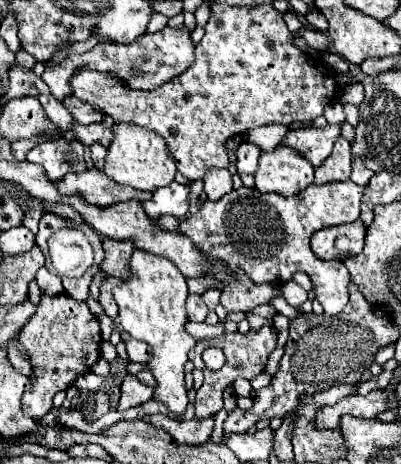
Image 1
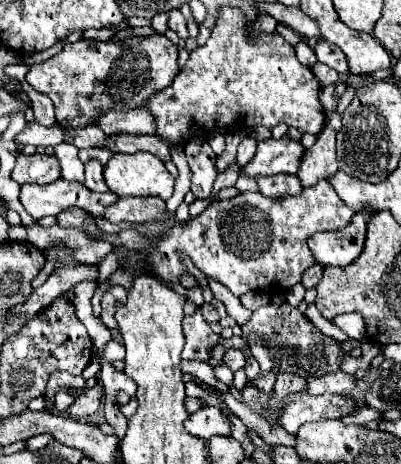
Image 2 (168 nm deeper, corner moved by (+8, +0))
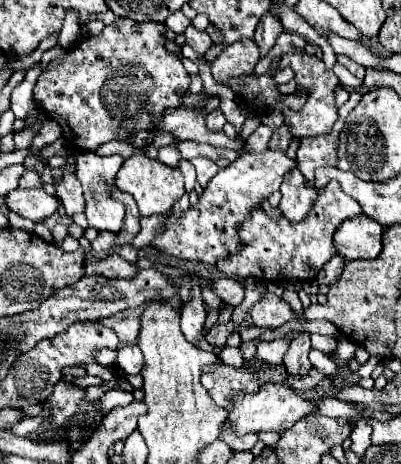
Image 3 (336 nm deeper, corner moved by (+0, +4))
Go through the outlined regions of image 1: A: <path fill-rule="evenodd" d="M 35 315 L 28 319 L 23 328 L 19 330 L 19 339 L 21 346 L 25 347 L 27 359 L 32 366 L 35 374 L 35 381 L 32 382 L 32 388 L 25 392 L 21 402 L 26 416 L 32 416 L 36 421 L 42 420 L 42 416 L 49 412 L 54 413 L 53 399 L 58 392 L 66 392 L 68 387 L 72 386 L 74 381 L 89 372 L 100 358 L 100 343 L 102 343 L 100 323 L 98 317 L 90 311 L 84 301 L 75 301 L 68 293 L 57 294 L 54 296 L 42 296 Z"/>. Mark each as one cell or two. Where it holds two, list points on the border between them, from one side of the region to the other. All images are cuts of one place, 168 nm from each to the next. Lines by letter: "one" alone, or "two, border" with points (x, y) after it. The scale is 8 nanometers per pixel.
A: one

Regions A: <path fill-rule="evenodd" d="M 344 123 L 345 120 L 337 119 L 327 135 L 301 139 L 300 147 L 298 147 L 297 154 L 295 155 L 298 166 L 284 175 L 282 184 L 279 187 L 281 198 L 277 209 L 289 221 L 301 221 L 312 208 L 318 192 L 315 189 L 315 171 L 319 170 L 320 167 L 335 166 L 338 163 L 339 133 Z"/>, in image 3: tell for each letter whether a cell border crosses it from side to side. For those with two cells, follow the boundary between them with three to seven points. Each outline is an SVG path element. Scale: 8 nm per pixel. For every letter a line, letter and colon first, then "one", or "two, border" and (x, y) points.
A: two, border (297, 167), (304, 183), (314, 188)

